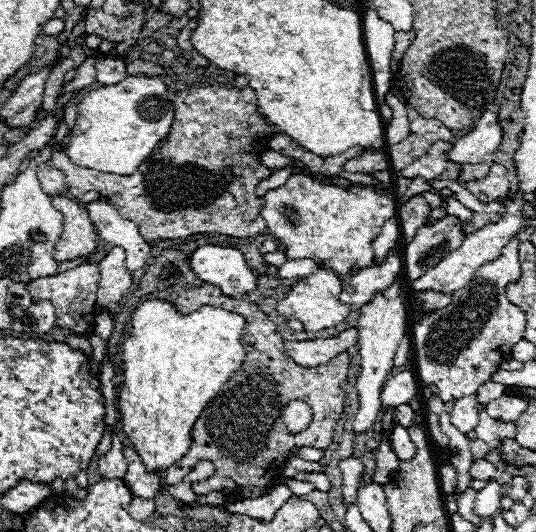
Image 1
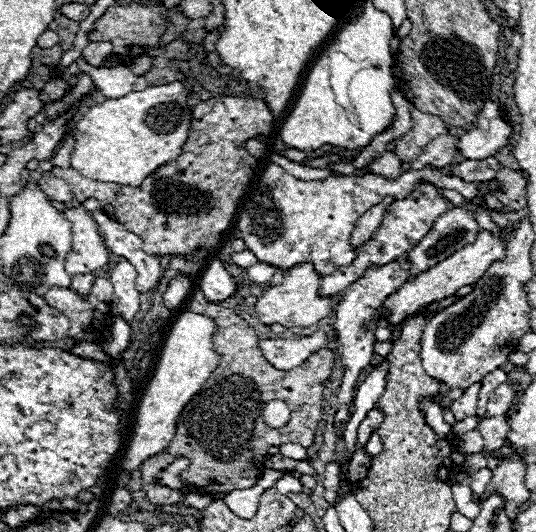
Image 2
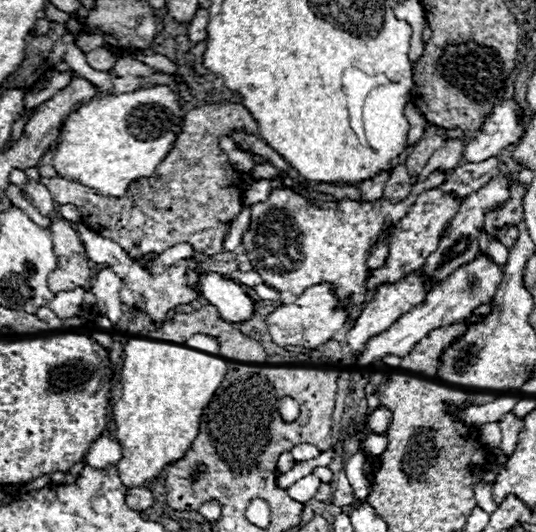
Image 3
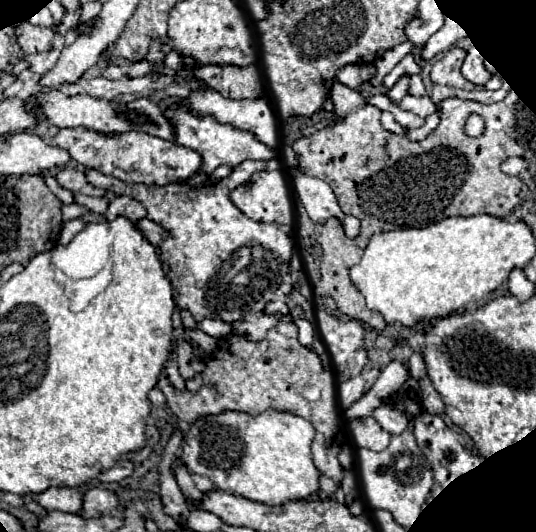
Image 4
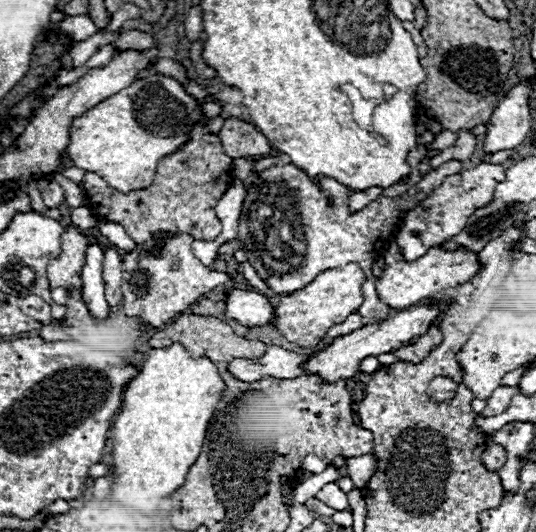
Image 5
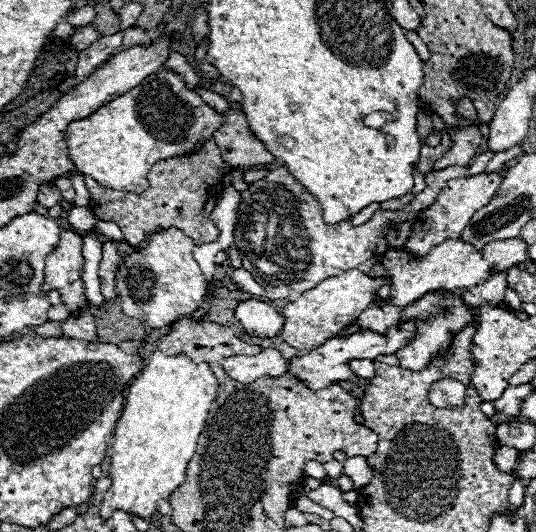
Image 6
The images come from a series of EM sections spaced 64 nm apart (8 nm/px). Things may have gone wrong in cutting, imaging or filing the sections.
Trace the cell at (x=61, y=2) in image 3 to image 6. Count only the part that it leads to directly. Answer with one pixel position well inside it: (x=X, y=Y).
(x=85, y=15)

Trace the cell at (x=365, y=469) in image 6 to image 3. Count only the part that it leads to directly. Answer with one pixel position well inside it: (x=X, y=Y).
(x=375, y=444)

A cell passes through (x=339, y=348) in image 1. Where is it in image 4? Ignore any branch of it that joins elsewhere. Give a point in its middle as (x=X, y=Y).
(x=318, y=197)

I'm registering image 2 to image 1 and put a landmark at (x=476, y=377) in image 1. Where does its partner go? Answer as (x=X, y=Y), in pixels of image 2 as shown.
(x=478, y=366)

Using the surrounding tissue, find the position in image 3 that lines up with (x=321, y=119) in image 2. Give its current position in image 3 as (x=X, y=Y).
(x=335, y=141)

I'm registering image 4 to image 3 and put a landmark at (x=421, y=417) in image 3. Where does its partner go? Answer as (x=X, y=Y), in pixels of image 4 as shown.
(x=296, y=53)

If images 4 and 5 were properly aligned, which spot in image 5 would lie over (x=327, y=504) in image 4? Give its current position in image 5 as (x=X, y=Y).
(x=48, y=155)

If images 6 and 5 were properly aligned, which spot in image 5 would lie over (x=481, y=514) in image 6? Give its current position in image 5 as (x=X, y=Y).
(x=474, y=516)

